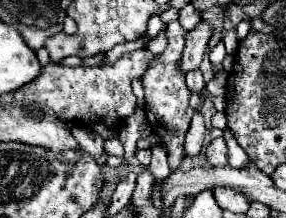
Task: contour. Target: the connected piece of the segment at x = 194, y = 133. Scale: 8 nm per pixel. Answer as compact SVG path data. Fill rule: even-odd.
M195 114L191 120L191 128L185 136L183 148L185 148L185 158L193 158L201 152L203 148L203 140L205 140L205 124L203 124L203 116Z

